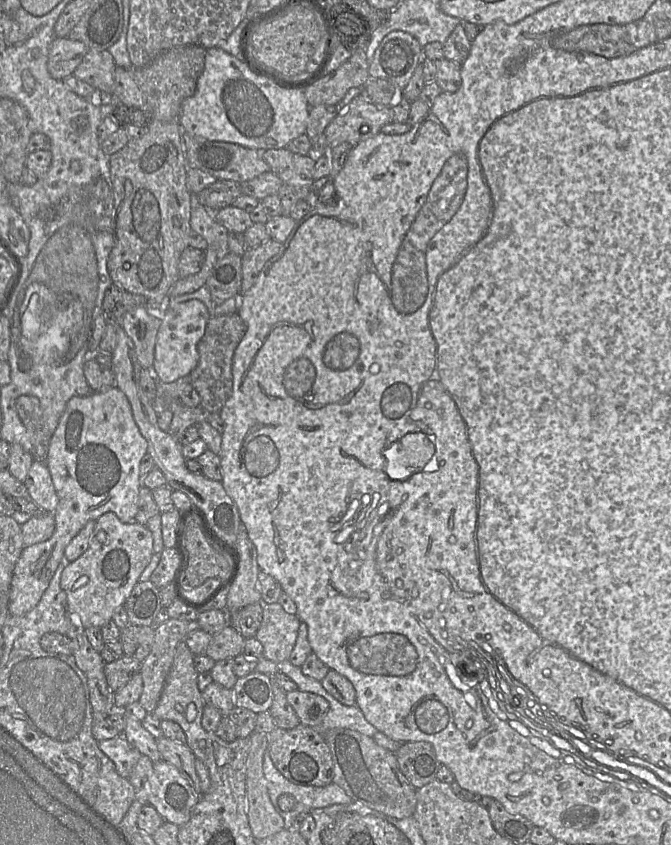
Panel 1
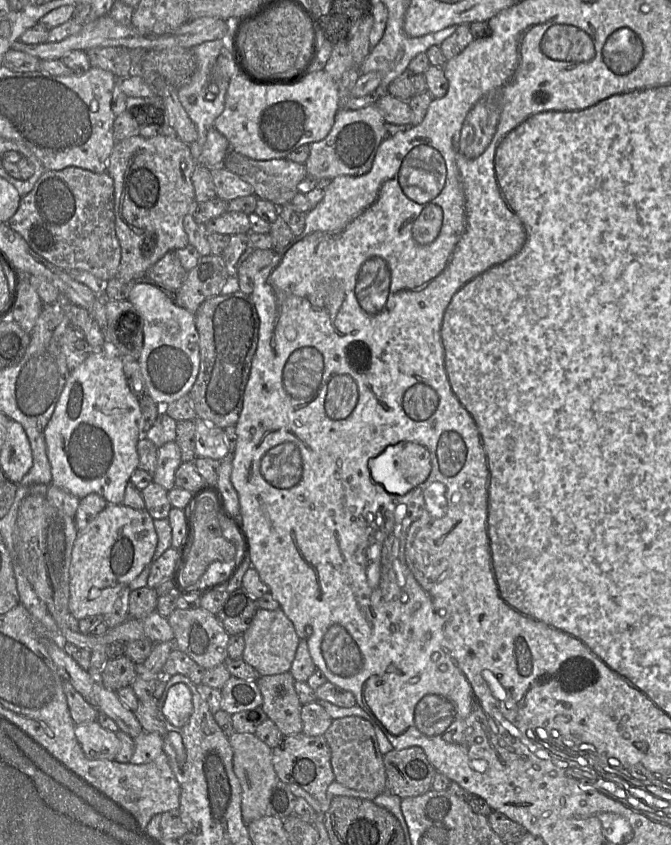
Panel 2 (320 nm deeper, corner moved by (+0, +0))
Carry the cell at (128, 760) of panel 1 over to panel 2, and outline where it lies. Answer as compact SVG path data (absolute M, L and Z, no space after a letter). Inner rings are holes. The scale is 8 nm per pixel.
M97 721L77 724L74 731L86 758L114 760L120 749L115 732L103 728Z

